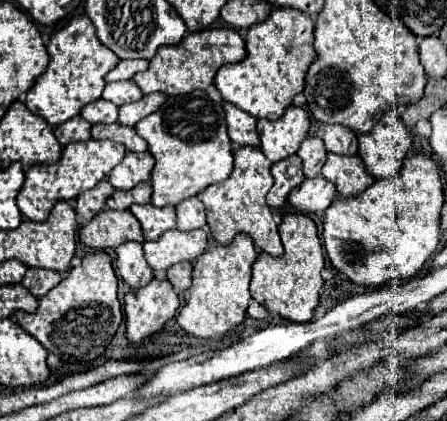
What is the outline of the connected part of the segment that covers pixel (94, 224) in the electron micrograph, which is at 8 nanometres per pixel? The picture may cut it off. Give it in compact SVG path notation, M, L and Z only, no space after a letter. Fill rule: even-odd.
M100 210L78 232L80 242L94 250L118 248L124 240L144 242L140 222L130 210Z

